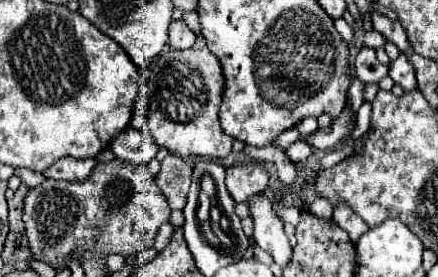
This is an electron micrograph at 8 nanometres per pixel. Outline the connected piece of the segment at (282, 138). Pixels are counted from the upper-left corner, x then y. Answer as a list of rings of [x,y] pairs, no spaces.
[[[292,127],[290,131],[284,131],[282,135],[278,135],[278,139],[274,141],[274,147],[282,147],[282,149],[286,149],[290,143],[298,141],[298,137],[300,137],[298,129],[296,129],[296,127]]]

